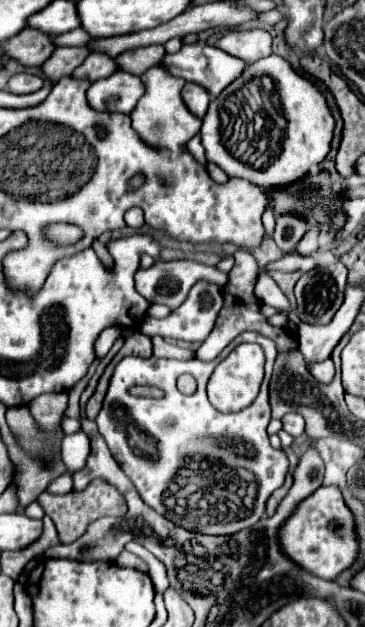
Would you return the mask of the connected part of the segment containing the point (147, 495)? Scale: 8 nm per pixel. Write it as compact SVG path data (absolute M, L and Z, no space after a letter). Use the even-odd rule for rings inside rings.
M242 332L230 344L236 348L244 342L256 342L266 354L266 378L258 398L248 408L222 414L208 402L206 380L218 362L228 356L224 348L210 362L202 362L198 358L122 358L114 368L104 406L96 418L98 430L106 438L114 460L132 480L142 500L158 514L192 532L224 536L254 526L264 516L266 500L282 486L284 476L288 474L286 454L270 446L266 432L271 420L268 382L276 360L276 342L260 332ZM186 364L200 364L200 392L196 390L192 396L184 396L177 388L180 374L190 372L194 378L198 376L198 370L186 370ZM138 384L158 386L166 392L166 396L160 400L128 396L128 386Z

